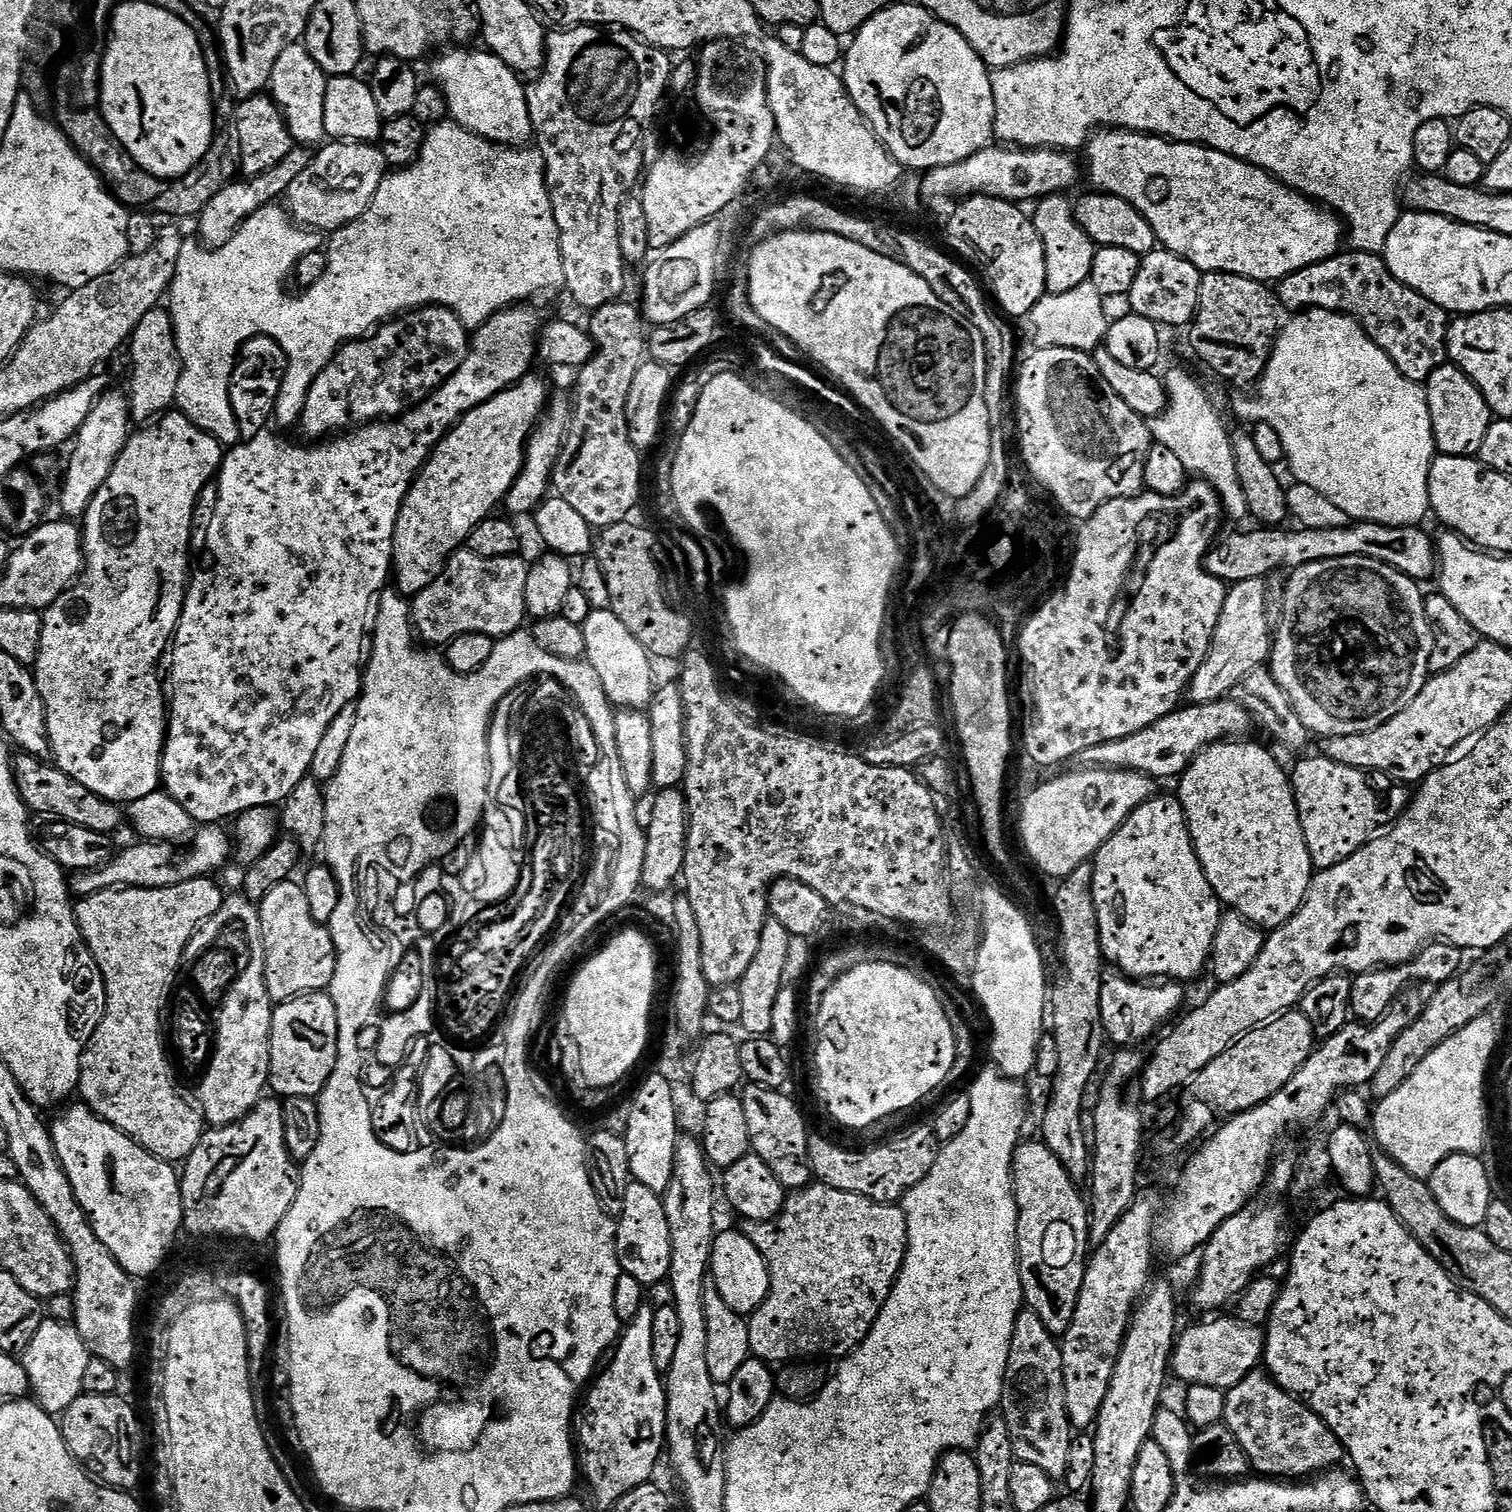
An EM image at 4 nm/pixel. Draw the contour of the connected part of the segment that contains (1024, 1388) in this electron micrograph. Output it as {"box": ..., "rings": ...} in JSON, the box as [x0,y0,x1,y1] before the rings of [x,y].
{"box":[999,1310,1074,1482],"rings":[[[1030,1310],[1021,1311],[1014,1322],[1014,1334],[1010,1342],[1010,1358],[1006,1362],[1006,1378],[1000,1399],[999,1411],[1008,1427],[1008,1437],[1012,1443],[1012,1455],[1019,1462],[1030,1462],[1030,1466],[1038,1466],[1038,1470],[1046,1470],[1046,1474],[1054,1482],[1067,1477],[1074,1459],[1072,1453],[1072,1435],[1074,1429],[1066,1410],[1066,1390],[1064,1389],[1064,1371],[1062,1370],[1061,1345],[1057,1337],[1042,1326],[1042,1318]]]}

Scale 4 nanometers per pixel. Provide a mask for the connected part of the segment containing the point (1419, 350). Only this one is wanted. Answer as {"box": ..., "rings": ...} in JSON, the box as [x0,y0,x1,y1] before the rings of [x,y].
{"box":[1278,251,1449,385],"rings":[[[1341,251],[1329,260],[1306,266],[1279,281],[1278,295],[1281,309],[1289,308],[1292,314],[1321,308],[1357,320],[1402,375],[1415,384],[1423,385],[1448,360],[1449,313],[1398,282],[1383,255]]]}

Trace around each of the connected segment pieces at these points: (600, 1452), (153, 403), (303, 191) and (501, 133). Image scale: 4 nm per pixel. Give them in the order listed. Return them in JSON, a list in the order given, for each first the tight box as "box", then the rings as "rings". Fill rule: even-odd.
[{"box":[578,1335,668,1510],"rings":[[[621,1335],[612,1353],[614,1354],[608,1369],[602,1374],[600,1372],[587,1389],[588,1401],[584,1404],[584,1417],[581,1420],[579,1417],[578,1420],[578,1460],[582,1465],[582,1476],[583,1479],[584,1476],[588,1479],[593,1498],[604,1507],[604,1510],[611,1509],[612,1505],[617,1504],[623,1496],[630,1494],[630,1490],[653,1479],[656,1463],[659,1462],[660,1456],[662,1460],[662,1453],[666,1448],[664,1423],[668,1409],[666,1384],[662,1374],[654,1366],[651,1335]]]},{"box":[126,307,180,425],"rings":[[[149,307],[146,318],[132,331],[126,353],[132,359],[132,392],[130,391],[130,416],[137,425],[155,421],[173,407],[180,381],[180,362],[177,360],[176,331],[167,307]]]},{"box":[286,142,386,234],"rings":[[[328,142],[328,145],[319,153],[313,155],[310,166],[298,174],[298,182],[290,186],[286,193],[287,211],[297,225],[317,233],[331,234],[344,228],[352,220],[356,220],[368,207],[374,194],[380,188],[386,175],[386,163],[383,150],[372,142]]]},{"box":[432,50,533,146],"rings":[[[452,50],[449,56],[444,56],[436,65],[432,72],[437,76],[437,81],[444,80],[442,91],[444,97],[448,99],[448,116],[455,123],[461,124],[466,131],[473,132],[483,140],[491,140],[494,144],[505,146],[524,146],[533,139],[532,123],[528,113],[528,94],[525,85],[520,85],[521,77],[512,69],[502,63],[497,56],[489,54],[487,51],[464,52],[468,50]]]}]

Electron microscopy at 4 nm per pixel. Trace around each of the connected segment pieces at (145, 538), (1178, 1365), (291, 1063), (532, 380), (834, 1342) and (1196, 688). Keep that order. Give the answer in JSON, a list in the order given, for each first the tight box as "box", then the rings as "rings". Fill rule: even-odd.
[{"box":[34,410,226,806],"rings":[[[179,410],[169,411],[167,414],[161,415],[151,426],[144,426],[136,431],[133,431],[125,441],[106,482],[94,494],[94,498],[89,502],[88,508],[83,514],[84,566],[76,583],[67,592],[63,592],[50,607],[43,609],[42,642],[34,665],[38,694],[44,703],[44,715],[48,725],[50,756],[53,756],[51,759],[54,761],[55,767],[60,768],[70,778],[74,778],[74,782],[86,786],[86,790],[121,806],[127,806],[136,799],[154,794],[162,784],[160,759],[164,757],[168,720],[166,719],[166,692],[165,689],[164,692],[160,689],[160,676],[156,673],[156,667],[159,666],[163,656],[165,659],[170,648],[170,641],[176,634],[176,625],[180,623],[180,613],[184,611],[183,599],[167,600],[168,592],[164,588],[176,588],[180,584],[179,578],[172,572],[179,570],[179,560],[183,558],[184,551],[187,550],[188,543],[192,540],[192,515],[196,512],[196,499],[203,494],[204,487],[211,480],[213,483],[226,455],[220,441],[200,429],[194,421]]]},{"box":[1170,1318,1266,1390],"rings":[[[1235,1318],[1212,1320],[1209,1324],[1196,1324],[1175,1337],[1171,1354],[1170,1372],[1184,1386],[1201,1384],[1227,1390],[1244,1384],[1246,1374],[1256,1372],[1266,1351],[1265,1329]],[[1257,1364],[1257,1365],[1256,1365]]]},{"box":[268,991,338,1098],"rings":[[[327,991],[306,992],[284,1003],[277,1003],[272,1010],[272,1037],[270,1038],[270,1070],[268,1082],[280,1098],[293,1096],[319,1097],[334,1070],[338,1050],[338,1019],[334,1002]]]},{"box":[392,374,549,598],"rings":[[[529,374],[508,388],[490,398],[482,406],[470,410],[453,426],[444,439],[437,444],[428,458],[428,463],[420,469],[420,475],[412,481],[404,505],[400,507],[398,522],[394,530],[392,543],[392,572],[394,584],[405,597],[415,598],[448,562],[449,556],[461,546],[467,545],[468,536],[478,526],[478,522],[487,520],[501,507],[502,501],[512,488],[512,483],[520,474],[524,464],[524,453],[529,436],[536,427],[546,405],[549,403],[548,388],[536,377]]]},{"box":[743,1182,908,1366],"rings":[[[812,1182],[807,1187],[793,1191],[784,1201],[784,1209],[773,1220],[757,1220],[743,1225],[745,1236],[754,1242],[754,1246],[768,1263],[768,1296],[762,1306],[747,1317],[750,1334],[750,1353],[755,1359],[763,1360],[769,1366],[783,1366],[797,1358],[820,1358],[816,1356],[836,1356],[843,1358],[851,1354],[868,1336],[868,1331],[876,1324],[882,1306],[892,1293],[892,1286],[900,1267],[904,1264],[904,1253],[908,1250],[908,1219],[904,1216],[903,1207],[896,1204],[879,1204],[877,1200],[866,1198],[846,1190],[831,1188],[828,1184]]]},{"box":[1191,580,1270,704],"rings":[[[1247,580],[1227,589],[1224,602],[1220,605],[1216,629],[1212,632],[1212,643],[1208,645],[1208,655],[1192,678],[1191,703],[1205,704],[1225,699],[1263,665],[1260,664],[1263,660],[1265,663],[1269,659],[1270,631],[1266,622],[1264,594],[1264,580]]]}]

